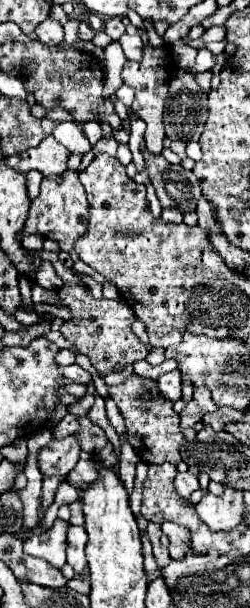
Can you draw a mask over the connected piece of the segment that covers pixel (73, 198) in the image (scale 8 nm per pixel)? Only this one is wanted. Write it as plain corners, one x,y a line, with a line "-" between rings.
65,171
59,177
43,177
41,181
41,193
31,201
31,211
29,219
19,231
19,241
25,235
43,235
47,239
53,239
61,245
61,251
67,251
73,261
77,261
77,253
73,249
75,241
79,237
87,235
87,221
89,221
89,203
85,197
85,189
79,181
79,171

